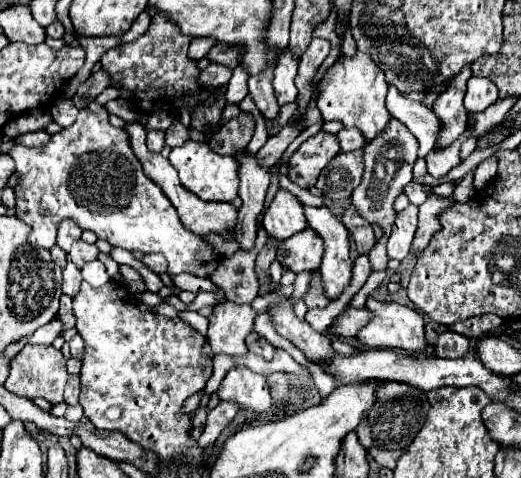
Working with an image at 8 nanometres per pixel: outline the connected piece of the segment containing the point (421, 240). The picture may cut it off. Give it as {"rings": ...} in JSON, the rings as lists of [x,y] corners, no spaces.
{"rings":[[[430,195],[428,201],[424,201],[420,205],[420,213],[418,213],[418,229],[416,229],[416,237],[412,243],[412,251],[416,255],[420,255],[424,251],[424,247],[428,245],[428,241],[432,239],[432,235],[436,231],[440,231],[440,223],[438,223],[438,215],[442,213],[444,207],[452,205],[454,199],[452,197],[438,197],[438,195]]]}

